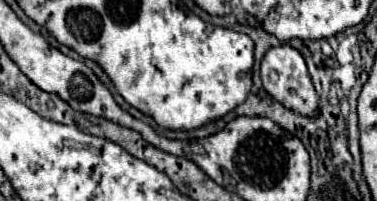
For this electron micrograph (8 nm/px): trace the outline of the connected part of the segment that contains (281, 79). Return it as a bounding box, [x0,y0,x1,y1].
[262,44,320,116]

